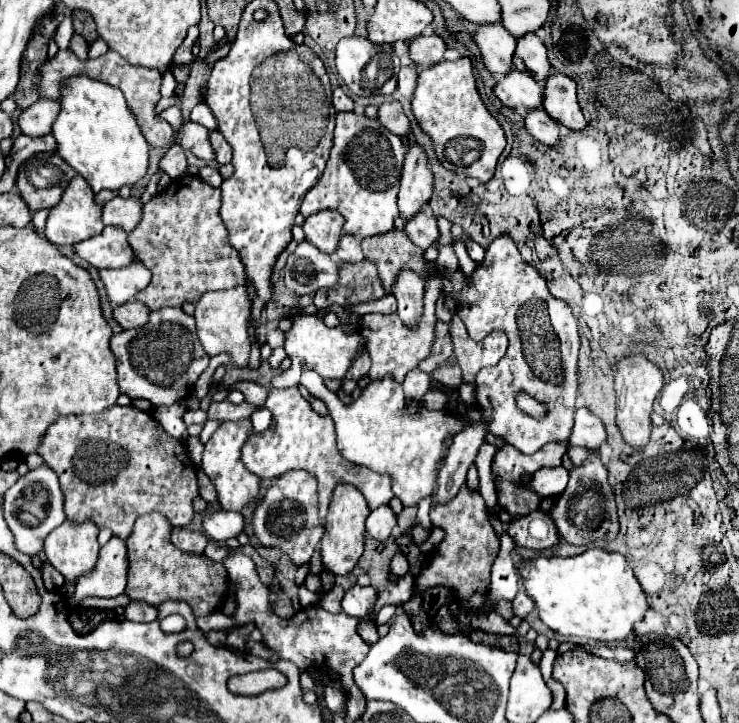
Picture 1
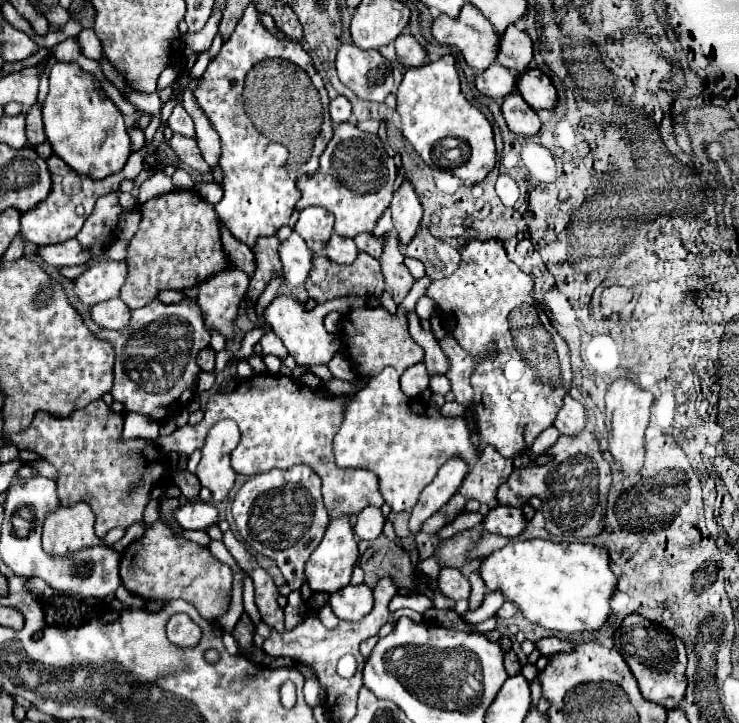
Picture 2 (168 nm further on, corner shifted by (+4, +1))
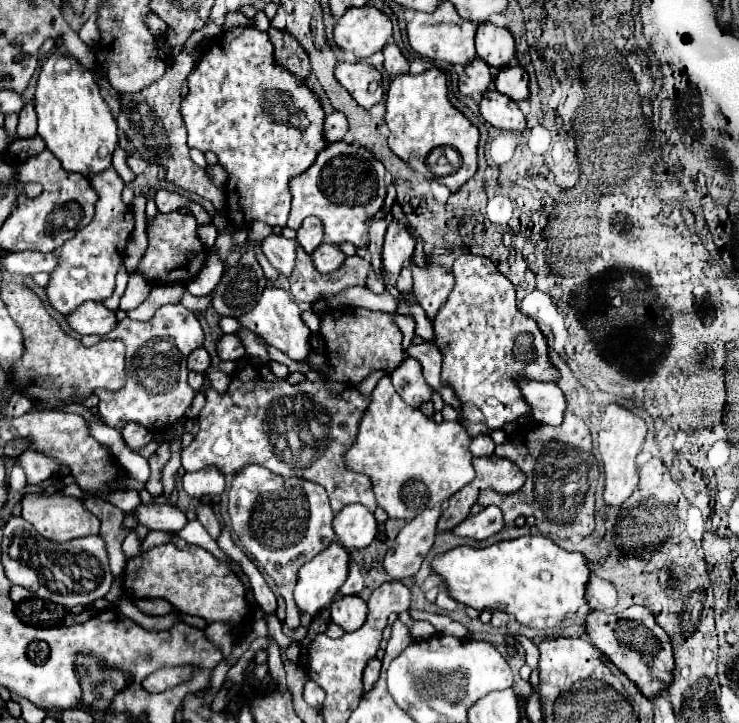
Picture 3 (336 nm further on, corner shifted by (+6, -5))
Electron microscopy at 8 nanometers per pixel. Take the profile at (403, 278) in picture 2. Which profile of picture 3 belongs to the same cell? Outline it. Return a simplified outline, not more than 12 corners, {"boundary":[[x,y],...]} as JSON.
{"boundary":[[372,218],[368,222],[370,254],[376,274],[382,278],[382,240],[386,220]]}

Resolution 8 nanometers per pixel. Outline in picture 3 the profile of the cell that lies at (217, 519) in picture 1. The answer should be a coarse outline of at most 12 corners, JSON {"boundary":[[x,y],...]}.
{"boundary":[[140,504],[132,510],[148,530],[180,532],[188,522],[170,504]]}

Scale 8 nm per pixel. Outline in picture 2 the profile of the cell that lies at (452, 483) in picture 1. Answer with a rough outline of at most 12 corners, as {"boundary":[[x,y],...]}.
{"boundary":[[452,456],[412,510],[410,530],[420,530],[458,492],[468,462]]}

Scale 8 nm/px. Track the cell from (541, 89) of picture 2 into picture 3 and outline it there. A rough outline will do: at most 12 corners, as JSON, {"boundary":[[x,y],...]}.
{"boundary":[[504,66],[494,88],[512,100],[526,100],[528,74]]}

